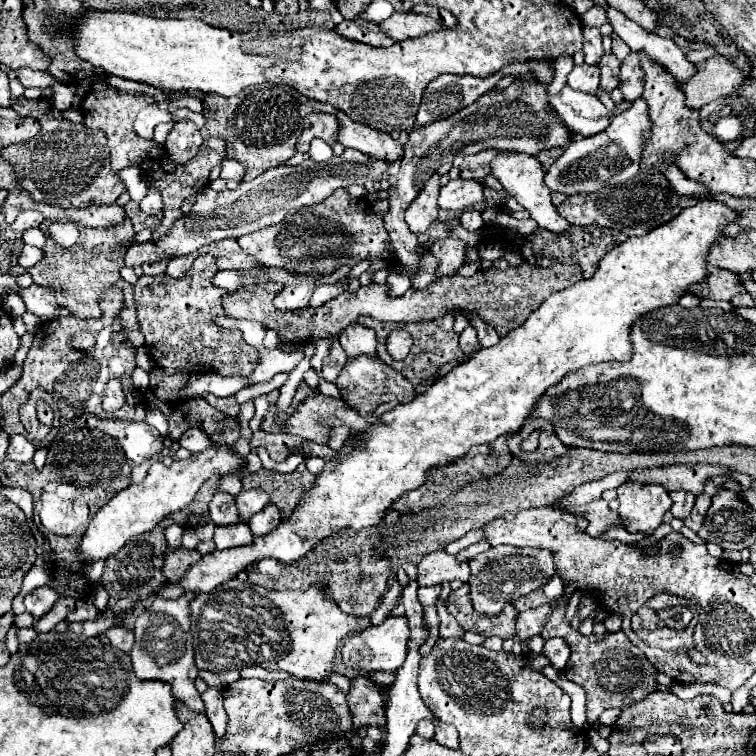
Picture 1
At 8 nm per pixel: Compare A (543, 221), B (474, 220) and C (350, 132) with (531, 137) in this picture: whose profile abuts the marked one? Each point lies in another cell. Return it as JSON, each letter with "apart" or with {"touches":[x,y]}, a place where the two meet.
{"A":{"touches":[517,152]},"B":"apart","C":{"touches":[402,154]}}

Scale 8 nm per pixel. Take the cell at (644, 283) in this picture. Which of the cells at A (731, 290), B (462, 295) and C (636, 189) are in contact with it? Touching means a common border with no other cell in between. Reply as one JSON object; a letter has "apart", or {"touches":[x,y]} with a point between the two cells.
{"A":{"touches":[700,281]},"B":{"touches":[525,320]},"C":{"touches":[677,215]}}

